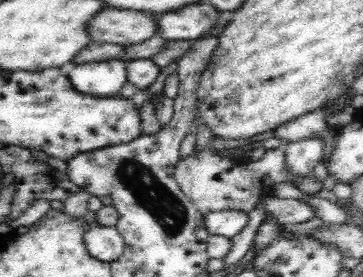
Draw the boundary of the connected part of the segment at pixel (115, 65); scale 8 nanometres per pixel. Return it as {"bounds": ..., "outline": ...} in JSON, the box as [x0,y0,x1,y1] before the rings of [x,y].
{"bounds":[65,59,127,95],"outline":[[[122,59],[78,63],[65,70],[72,86],[84,95],[118,95],[127,82],[126,61]]]}

